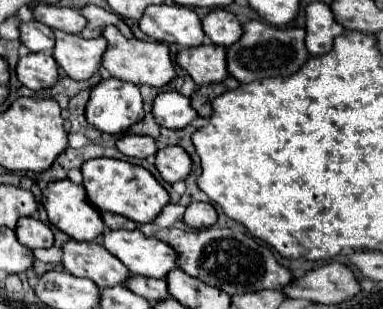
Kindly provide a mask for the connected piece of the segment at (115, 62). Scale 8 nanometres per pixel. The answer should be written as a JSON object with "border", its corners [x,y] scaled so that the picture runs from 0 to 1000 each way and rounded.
{"border":[[[279,84],[279,97],[269,104],[269,117],[279,123],[285,136],[285,155],[279,168],[269,175],[269,201],[264,214],[300,252],[311,259],[332,259],[342,272],[389,272],[389,278],[405,278],[405,285],[426,285],[436,278],[441,265],[457,259],[457,220],[452,220],[452,201],[446,201],[446,181],[441,181],[441,149],[436,142],[420,142],[420,136],[384,136],[384,129],[358,129],[358,123],[326,123],[305,84]]]}

